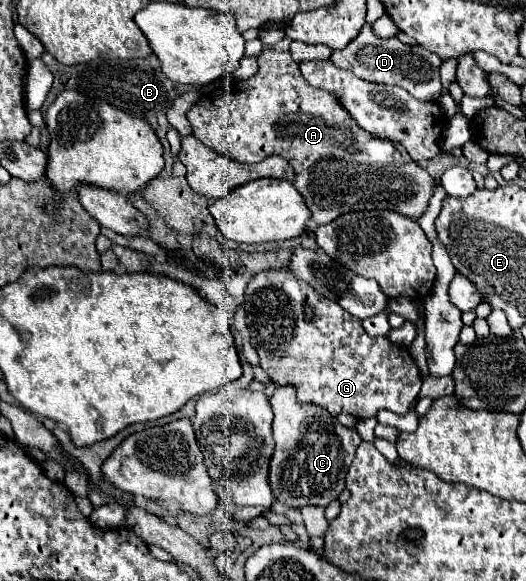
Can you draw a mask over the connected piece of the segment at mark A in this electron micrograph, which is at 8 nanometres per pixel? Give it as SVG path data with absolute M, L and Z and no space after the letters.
M263 49L257 63L259 69L253 77L235 81L227 89L217 89L191 107L187 119L191 123L193 135L201 143L247 165L259 163L273 153L285 157L295 169L293 185L305 197L311 217L317 221L317 225L325 225L343 213L361 209L389 209L415 221L421 217L421 213L425 213L435 181L409 155L405 155L401 145L387 139L375 139L357 127L331 93L319 91L303 79L299 65L291 59L289 51Z

